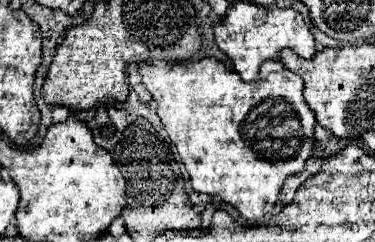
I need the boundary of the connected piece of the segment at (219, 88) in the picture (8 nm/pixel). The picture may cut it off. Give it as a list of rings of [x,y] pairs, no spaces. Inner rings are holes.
[[[202,58],[192,64],[172,64],[172,66],[142,66],[142,82],[156,100],[156,112],[176,144],[184,168],[190,174],[192,188],[196,192],[220,198],[232,204],[242,218],[254,222],[268,218],[278,202],[282,184],[288,176],[298,174],[306,160],[314,154],[314,112],[306,104],[302,90],[304,80],[300,74],[288,70],[280,62],[266,62],[262,72],[270,72],[254,82],[244,82],[238,72],[224,66],[216,58]]]

